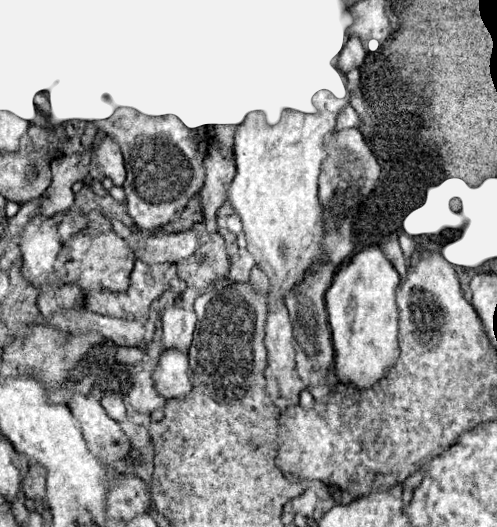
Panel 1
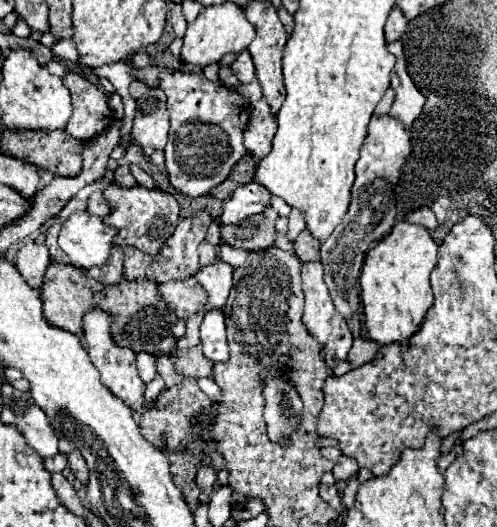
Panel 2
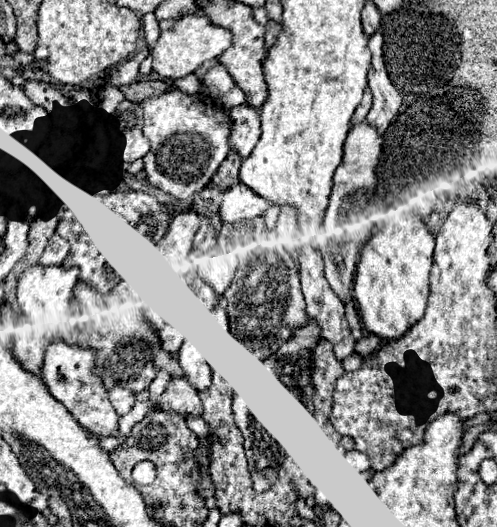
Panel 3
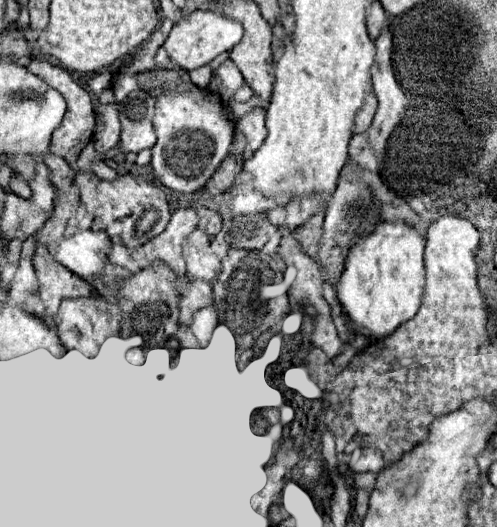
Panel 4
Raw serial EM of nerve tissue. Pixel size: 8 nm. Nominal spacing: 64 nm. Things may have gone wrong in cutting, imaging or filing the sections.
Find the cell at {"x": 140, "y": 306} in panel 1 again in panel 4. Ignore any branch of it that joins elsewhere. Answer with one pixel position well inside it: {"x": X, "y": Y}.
{"x": 167, "y": 247}

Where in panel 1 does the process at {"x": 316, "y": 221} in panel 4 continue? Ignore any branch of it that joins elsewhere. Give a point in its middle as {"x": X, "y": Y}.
{"x": 259, "y": 284}

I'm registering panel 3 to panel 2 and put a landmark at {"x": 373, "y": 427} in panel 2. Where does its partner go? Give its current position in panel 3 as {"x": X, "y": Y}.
{"x": 377, "y": 426}

